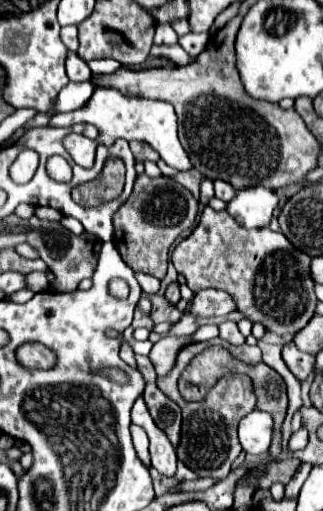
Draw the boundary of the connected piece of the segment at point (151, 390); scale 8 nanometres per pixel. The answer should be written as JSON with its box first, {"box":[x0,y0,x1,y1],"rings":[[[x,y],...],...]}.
{"box":[136,355,180,447],"rings":[[[136,355],[138,369],[146,379],[146,389],[144,389],[144,401],[148,405],[148,411],[154,419],[154,423],[168,435],[170,443],[178,447],[180,443],[180,407],[166,397],[158,385],[156,385],[156,371],[152,367],[152,361],[144,355]]]}

